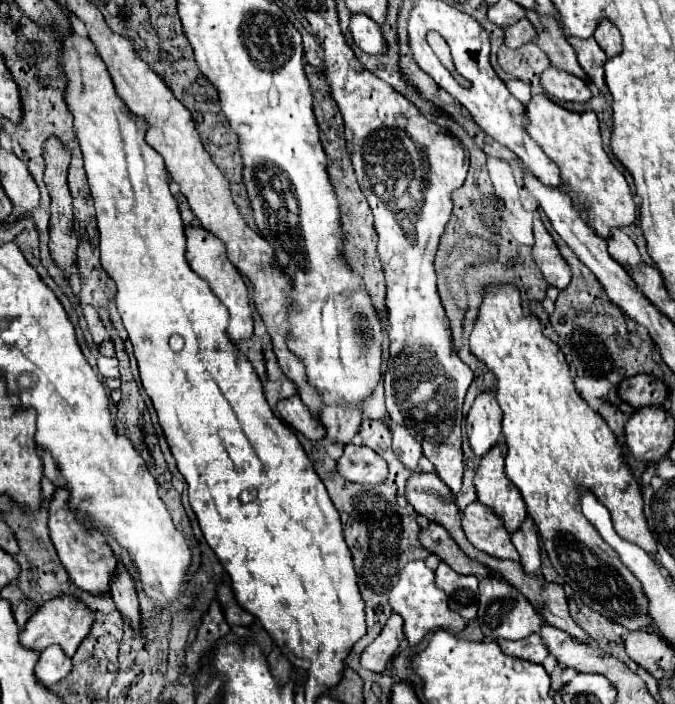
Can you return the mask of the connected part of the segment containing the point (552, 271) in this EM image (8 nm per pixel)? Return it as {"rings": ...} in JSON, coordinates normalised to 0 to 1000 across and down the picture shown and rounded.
{"rings":[[[793,303],[790,308],[790,331],[793,331],[793,348],[790,348],[790,371],[799,379],[799,385],[804,388],[807,399],[816,408],[825,408],[828,413],[834,413],[843,399],[846,399],[846,385],[843,376],[834,371],[822,342],[816,339],[816,334],[807,328],[799,303]]]}

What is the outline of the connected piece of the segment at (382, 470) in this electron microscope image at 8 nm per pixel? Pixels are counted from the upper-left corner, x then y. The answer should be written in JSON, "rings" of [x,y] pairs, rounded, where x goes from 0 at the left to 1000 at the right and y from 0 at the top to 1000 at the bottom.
{"rings":[[[511,632],[508,649],[499,655],[499,672],[523,686],[559,689],[570,683],[573,658],[547,635]]]}

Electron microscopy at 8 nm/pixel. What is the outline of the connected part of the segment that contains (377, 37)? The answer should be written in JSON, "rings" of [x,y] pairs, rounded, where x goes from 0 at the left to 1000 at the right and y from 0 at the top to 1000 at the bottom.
{"rings":[[[523,18],[517,27],[517,44],[523,50],[523,58],[547,78],[559,78],[570,72],[570,55],[561,44],[561,36],[553,33],[544,21]]]}

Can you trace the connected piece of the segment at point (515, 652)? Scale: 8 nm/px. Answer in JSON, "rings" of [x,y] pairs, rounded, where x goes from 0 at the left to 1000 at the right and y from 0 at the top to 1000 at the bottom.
{"rings":[[[796,899],[778,905],[778,908],[769,908],[769,911],[739,908],[739,919],[742,919],[745,928],[751,928],[757,933],[778,936],[778,939],[799,942],[799,945],[804,945],[810,930],[813,930],[810,922],[807,922],[807,913],[801,913],[801,905]]]}

